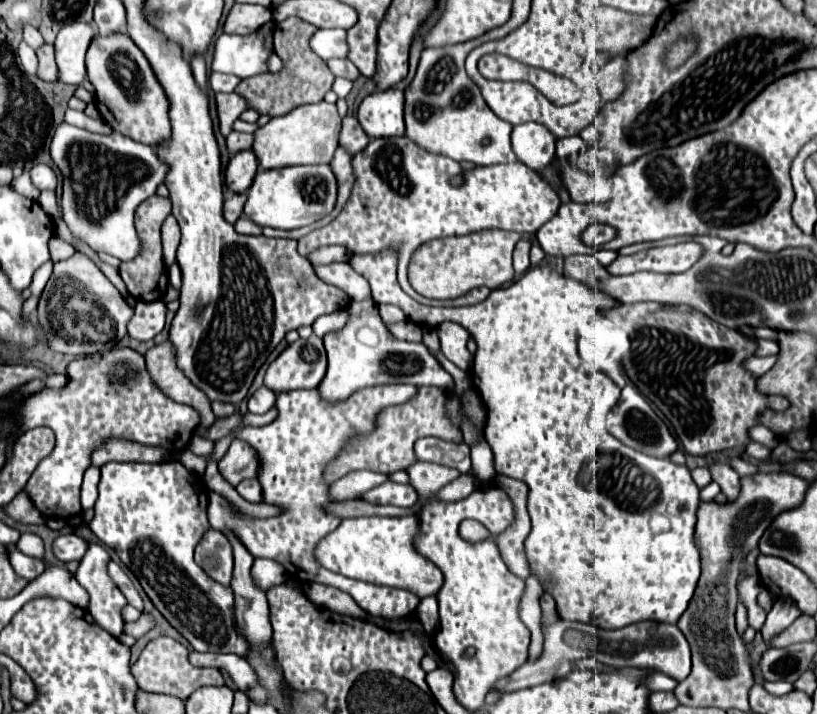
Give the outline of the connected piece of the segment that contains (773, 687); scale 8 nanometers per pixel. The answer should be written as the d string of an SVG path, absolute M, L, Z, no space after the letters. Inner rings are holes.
M772 681L772 683L764 683L766 691L772 693L772 695L784 695L784 693L790 693L794 689L794 685L790 683L784 683L784 681Z

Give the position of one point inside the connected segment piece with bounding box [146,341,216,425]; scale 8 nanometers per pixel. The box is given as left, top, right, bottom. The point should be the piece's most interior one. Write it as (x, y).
(160, 360)

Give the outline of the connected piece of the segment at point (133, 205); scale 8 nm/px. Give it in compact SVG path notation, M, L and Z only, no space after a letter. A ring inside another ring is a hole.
M62 123L56 129L50 155L62 171L64 193L60 205L62 219L70 231L96 253L132 261L138 251L142 251L142 241L134 227L134 213L142 201L156 195L156 189L166 181L170 167L150 145L132 141L116 131L98 135L68 123Z

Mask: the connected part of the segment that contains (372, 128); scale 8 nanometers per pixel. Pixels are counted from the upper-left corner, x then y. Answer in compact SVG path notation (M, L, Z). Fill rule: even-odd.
M384 89L368 95L358 107L358 121L370 139L404 135L404 91Z

